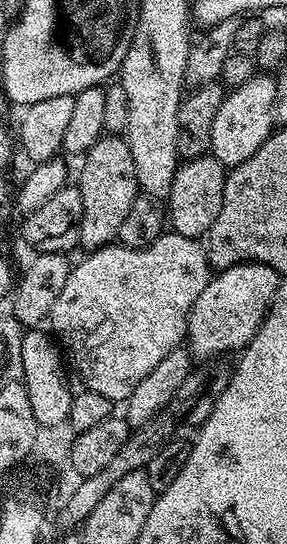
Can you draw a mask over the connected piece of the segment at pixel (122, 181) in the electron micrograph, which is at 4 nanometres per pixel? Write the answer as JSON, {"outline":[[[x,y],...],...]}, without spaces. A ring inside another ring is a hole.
{"outline":[[[105,134],[82,157],[78,186],[82,193],[82,225],[79,246],[84,249],[107,247],[116,243],[118,228],[122,226],[130,205],[134,205],[140,191],[134,173],[134,157],[130,157],[127,138],[119,134]]]}

